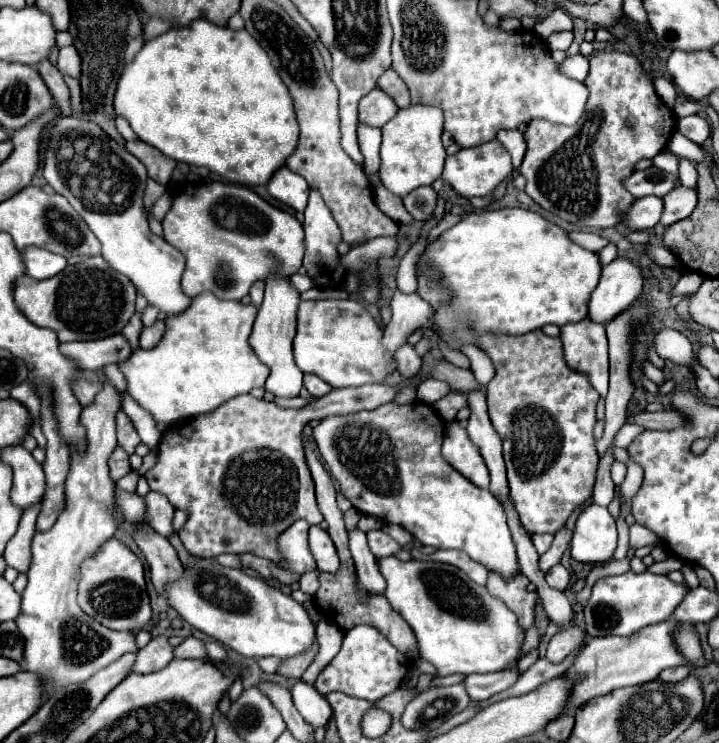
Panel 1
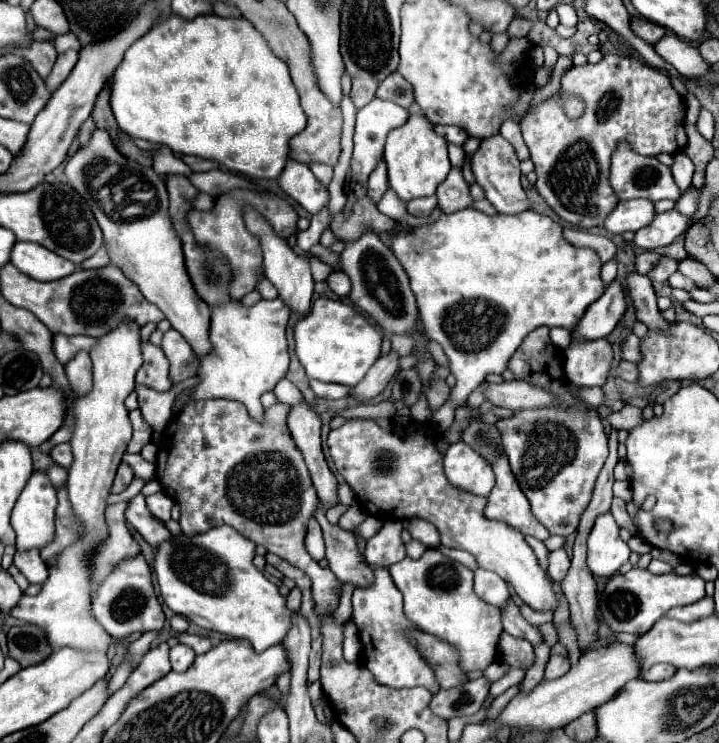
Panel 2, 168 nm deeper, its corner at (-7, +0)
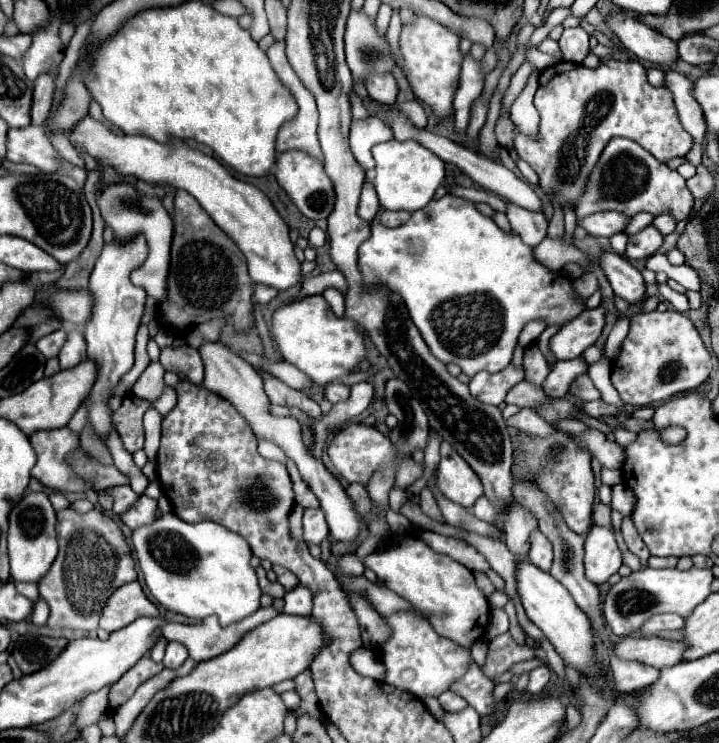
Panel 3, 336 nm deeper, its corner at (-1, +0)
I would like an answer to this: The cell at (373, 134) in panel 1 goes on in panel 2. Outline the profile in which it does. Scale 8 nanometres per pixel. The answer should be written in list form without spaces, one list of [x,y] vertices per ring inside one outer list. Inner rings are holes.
[[[385,161],[379,163],[379,167],[371,173],[369,177],[369,189],[367,189],[367,197],[377,205],[379,199],[383,197],[383,193],[387,191],[387,167],[385,167]]]

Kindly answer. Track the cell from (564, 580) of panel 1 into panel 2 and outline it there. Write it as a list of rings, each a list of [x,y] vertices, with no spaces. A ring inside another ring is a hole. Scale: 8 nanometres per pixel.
[[[555,549],[555,551],[549,551],[549,565],[547,565],[547,571],[549,575],[555,579],[555,581],[561,581],[565,575],[567,575],[567,569],[571,565],[565,549]]]

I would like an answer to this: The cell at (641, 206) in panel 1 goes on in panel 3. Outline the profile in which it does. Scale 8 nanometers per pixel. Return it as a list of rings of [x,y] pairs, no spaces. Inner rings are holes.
[[[601,211],[585,217],[581,221],[583,229],[593,237],[613,237],[615,233],[623,233],[629,225],[631,217],[625,217],[617,211]]]

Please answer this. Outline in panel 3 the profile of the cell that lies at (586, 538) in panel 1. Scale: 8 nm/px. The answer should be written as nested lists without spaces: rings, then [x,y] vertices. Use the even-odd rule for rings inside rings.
[[[593,525],[585,537],[585,571],[595,585],[605,583],[621,567],[621,551],[609,527]]]

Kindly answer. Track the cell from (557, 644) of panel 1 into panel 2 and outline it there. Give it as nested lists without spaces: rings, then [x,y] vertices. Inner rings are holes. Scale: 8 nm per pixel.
[[[551,655],[547,667],[545,667],[545,677],[543,679],[557,679],[569,671],[569,659],[563,655]]]

